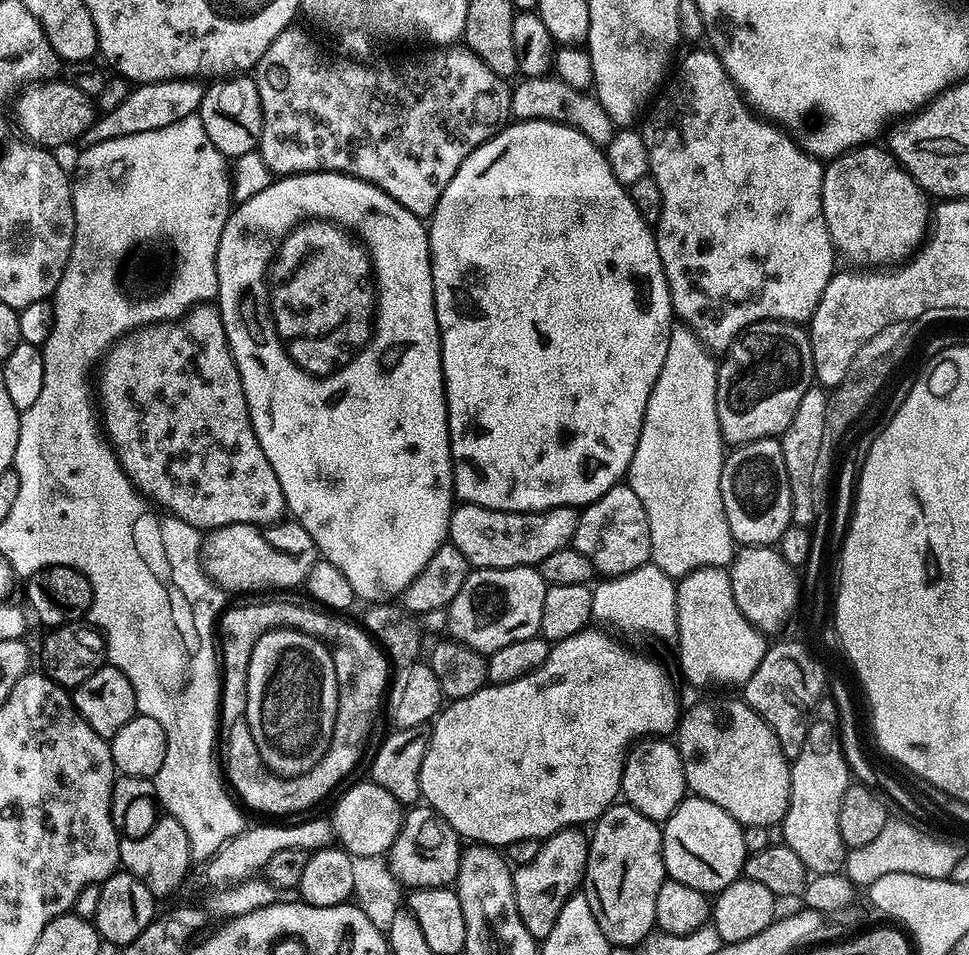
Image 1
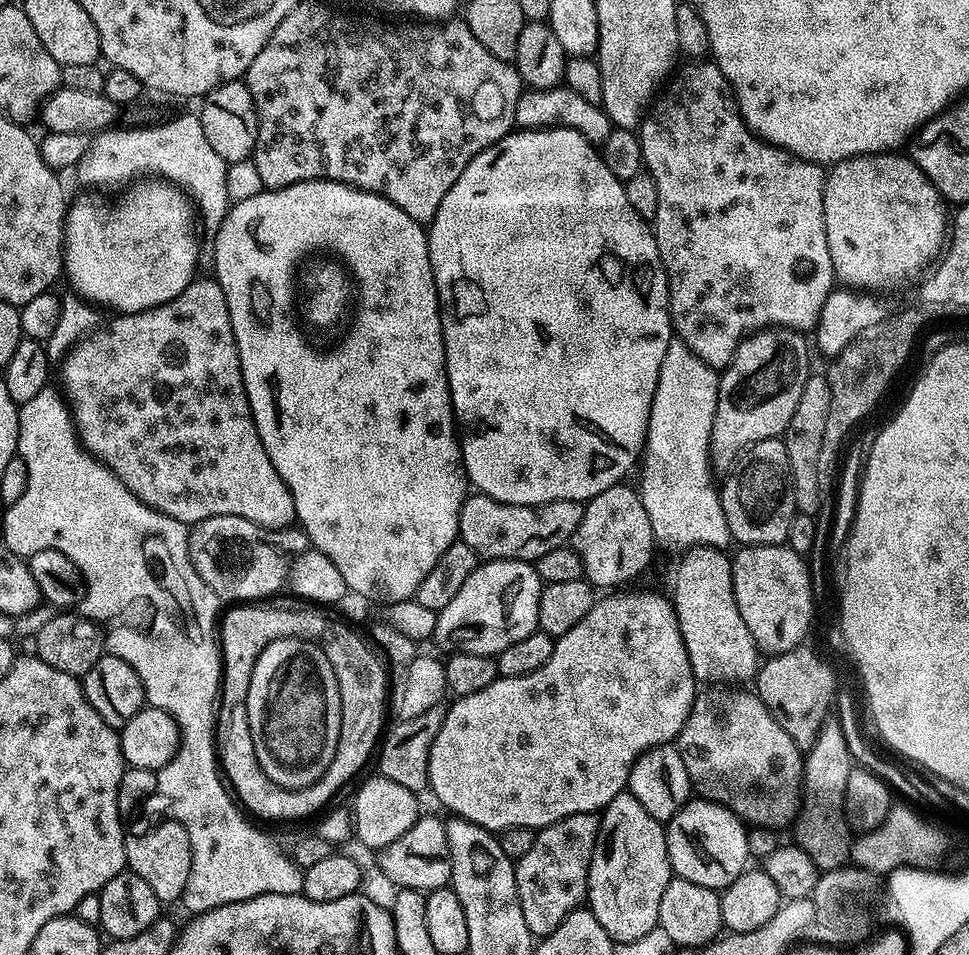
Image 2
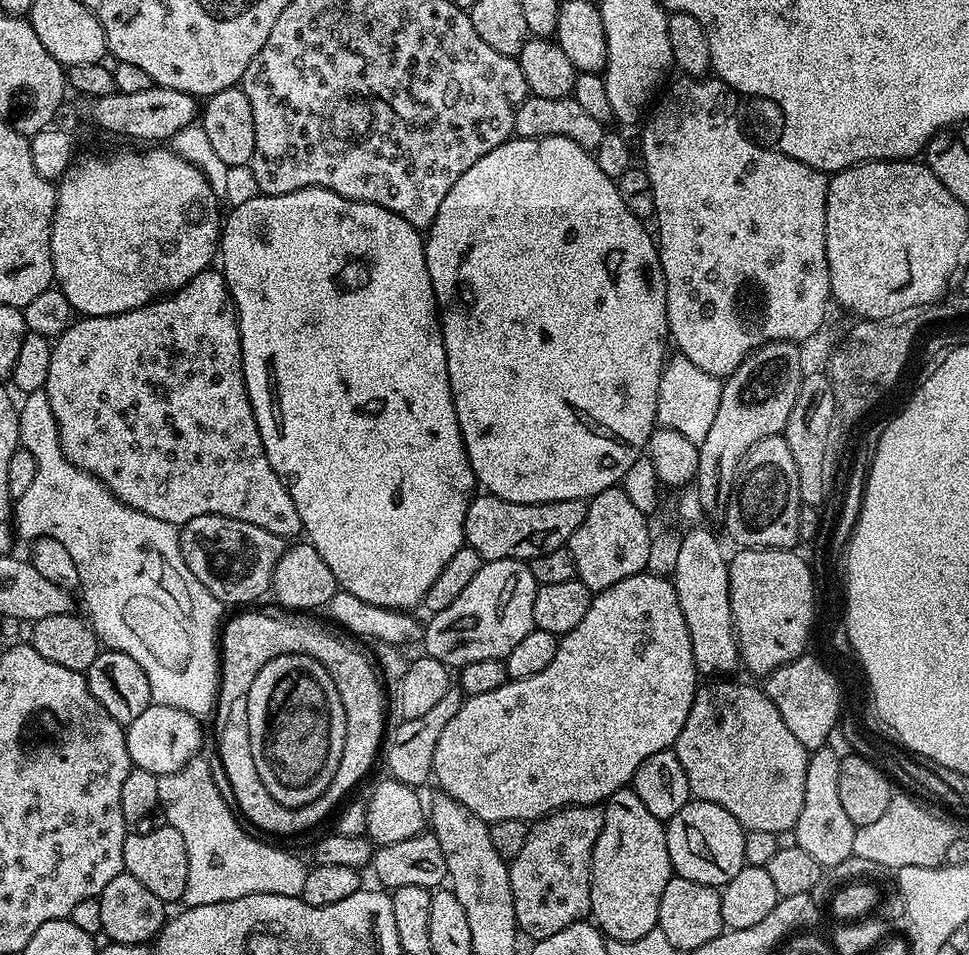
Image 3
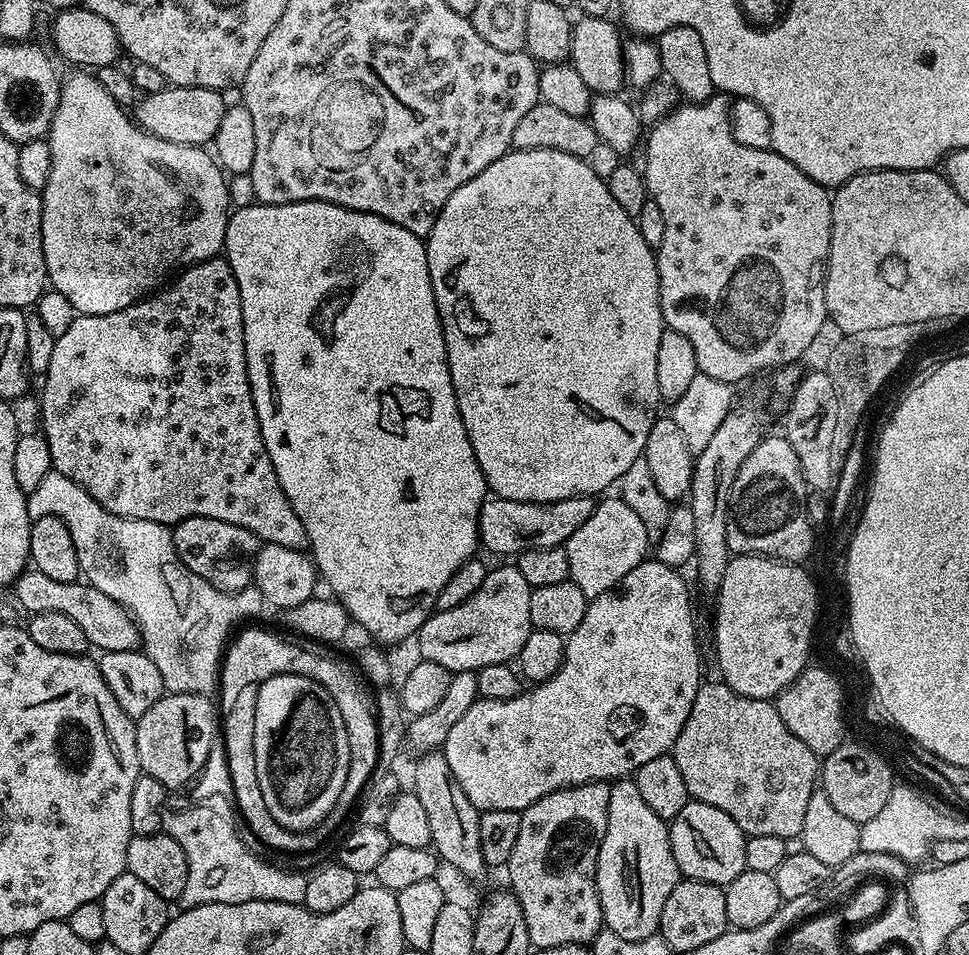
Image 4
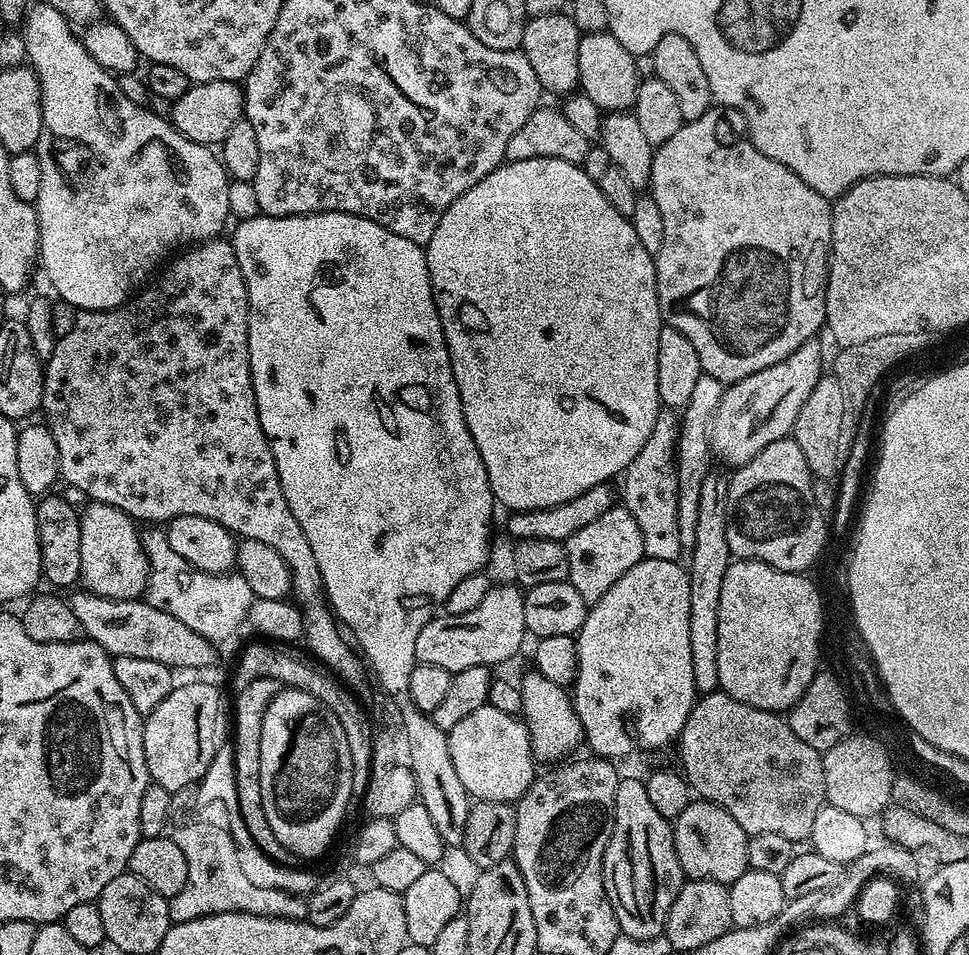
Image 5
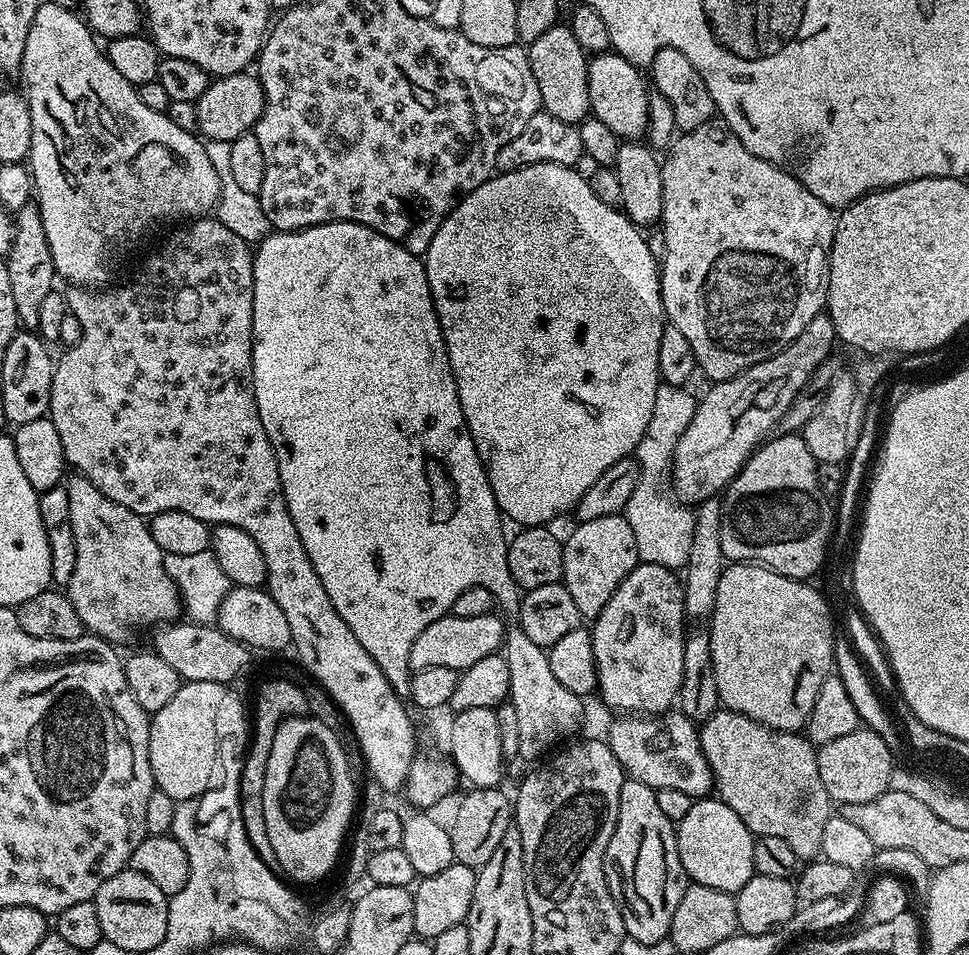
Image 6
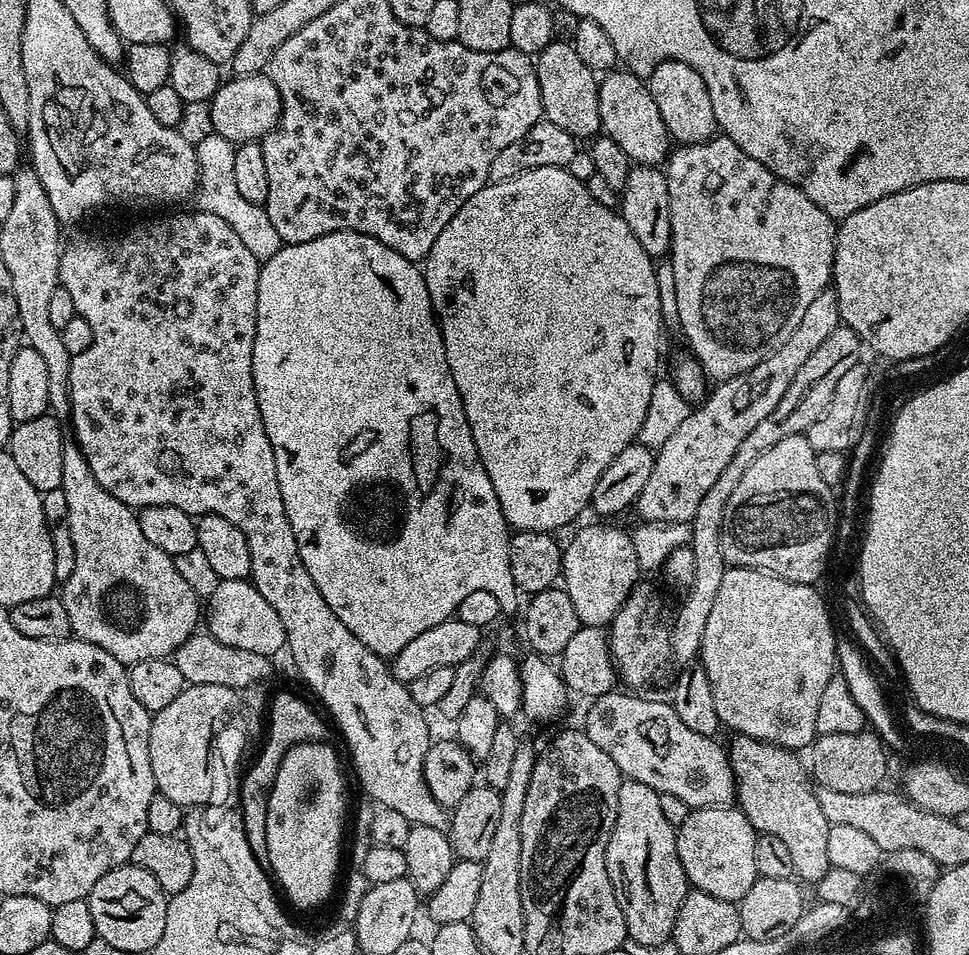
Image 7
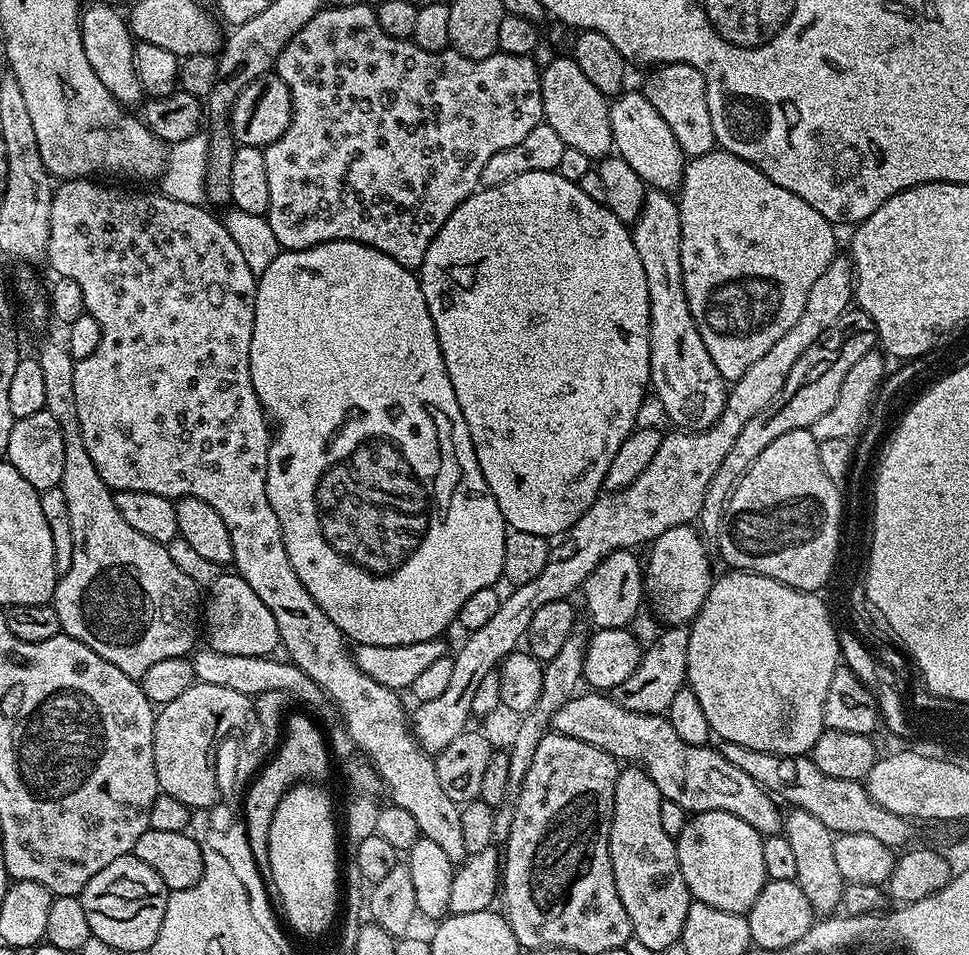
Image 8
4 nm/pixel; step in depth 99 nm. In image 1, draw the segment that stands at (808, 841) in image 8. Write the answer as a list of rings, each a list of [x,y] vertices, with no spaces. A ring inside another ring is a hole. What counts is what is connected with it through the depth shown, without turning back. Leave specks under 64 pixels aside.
[[[743,699],[704,700],[689,712],[687,709],[678,721],[674,740],[680,749],[684,783],[691,795],[722,806],[722,810],[729,812],[742,826],[768,828],[783,821],[790,806],[792,765],[774,730]]]

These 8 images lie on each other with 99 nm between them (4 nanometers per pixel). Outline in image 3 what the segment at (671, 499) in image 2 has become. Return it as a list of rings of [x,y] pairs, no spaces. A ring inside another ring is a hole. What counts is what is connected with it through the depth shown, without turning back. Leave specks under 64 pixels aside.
[[[673,356],[673,360],[671,357],[665,363],[664,372],[660,375],[656,418],[663,427],[673,428],[686,439],[699,442],[706,438],[706,434],[710,434],[710,425],[714,423],[714,414],[718,414],[718,402],[722,398],[724,385],[721,377],[698,370],[698,366],[694,366],[694,362],[685,356]]]

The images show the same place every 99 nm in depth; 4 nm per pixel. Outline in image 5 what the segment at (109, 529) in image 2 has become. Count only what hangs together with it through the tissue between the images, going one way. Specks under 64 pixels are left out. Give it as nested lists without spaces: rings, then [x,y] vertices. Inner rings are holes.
[[[157,530],[157,532],[144,532],[142,539],[144,541],[144,553],[148,559],[148,587],[146,589],[146,600],[149,604],[157,607],[158,610],[164,611],[166,614],[172,614],[174,618],[178,618],[179,622],[184,622],[186,626],[197,632],[197,634],[202,635],[205,639],[211,642],[219,642],[218,640],[224,640],[227,636],[232,636],[240,628],[240,623],[243,620],[247,621],[249,619],[250,613],[252,611],[252,605],[254,603],[254,597],[252,591],[250,590],[250,585],[246,582],[246,578],[242,578],[238,574],[217,574],[215,572],[203,572],[198,570],[190,562],[186,562],[186,558],[181,558],[175,550],[170,550],[170,542],[164,537],[163,531]],[[224,824],[219,828],[184,828],[184,832],[176,832],[173,841],[177,840],[180,840],[182,854],[186,854],[186,886],[182,886],[182,890],[171,897],[168,905],[173,924],[190,922],[199,916],[219,912],[245,912],[287,920],[308,919],[308,901],[303,895],[278,889],[259,889],[245,877],[234,838]]]

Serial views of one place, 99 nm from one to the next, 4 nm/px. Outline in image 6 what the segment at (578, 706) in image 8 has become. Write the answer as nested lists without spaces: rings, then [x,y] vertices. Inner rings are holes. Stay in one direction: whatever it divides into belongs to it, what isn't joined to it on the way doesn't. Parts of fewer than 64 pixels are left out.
[[[669,710],[663,714],[620,714],[615,718],[617,720],[608,728],[606,743],[631,779],[646,782],[646,786],[655,789],[682,790],[682,794],[693,798],[707,797],[713,791],[712,768],[706,762],[706,754],[700,745],[697,725],[683,712]]]

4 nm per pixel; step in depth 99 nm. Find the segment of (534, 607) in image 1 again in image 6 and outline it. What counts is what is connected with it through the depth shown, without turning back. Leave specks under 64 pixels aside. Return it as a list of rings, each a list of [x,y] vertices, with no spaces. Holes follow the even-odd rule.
[[[451,614],[443,616],[438,622],[430,622],[430,626],[414,638],[414,646],[410,646],[409,669],[417,672],[426,670],[426,666],[450,666],[463,670],[474,666],[474,662],[493,655],[501,647],[505,629],[503,619],[496,614],[478,618],[458,618]]]

